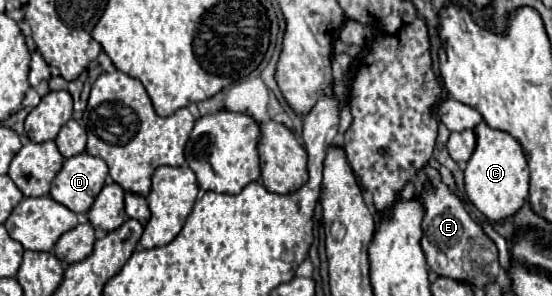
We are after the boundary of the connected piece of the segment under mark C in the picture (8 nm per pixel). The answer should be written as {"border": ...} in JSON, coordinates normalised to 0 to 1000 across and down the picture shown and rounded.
{"border":[[[877,412],[862,426],[862,507],[841,574],[851,682],[895,757],[931,730],[957,669],[957,554],[942,486],[917,446],[891,439]]]}

